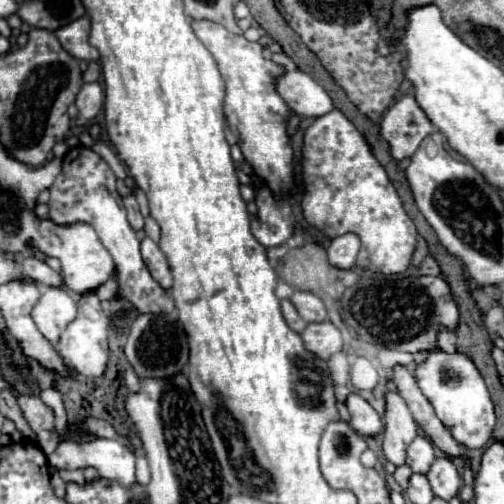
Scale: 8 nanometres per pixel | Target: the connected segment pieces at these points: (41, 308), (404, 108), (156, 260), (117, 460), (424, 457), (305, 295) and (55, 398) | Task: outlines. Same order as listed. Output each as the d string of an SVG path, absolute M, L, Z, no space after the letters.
M43 288L39 302L31 312L37 328L45 338L57 344L63 328L77 316L77 302L63 288Z
M411 94L399 98L381 120L381 136L389 142L395 160L413 156L421 140L433 132L435 126Z
M145 238L141 242L141 256L143 256L151 276L161 284L161 288L169 290L171 284L173 284L173 278L171 278L171 270L169 270L169 264L167 264L167 258L159 250L159 246L153 240Z
M95 438L87 442L63 440L47 460L49 460L49 466L53 466L55 470L61 470L61 468L77 470L77 468L93 466L103 478L117 480L121 486L131 486L135 482L135 456L129 452L129 448L125 448L115 440L105 440L105 438Z
M417 436L407 450L407 464L415 474L427 474L435 458L433 442L427 436Z
M293 292L291 298L289 298L299 316L305 320L305 322L325 322L327 320L327 310L325 310L325 304L319 296L315 296L313 292Z
M53 386L42 391L40 398L53 410L55 430L65 435L67 433L67 413L61 392Z

